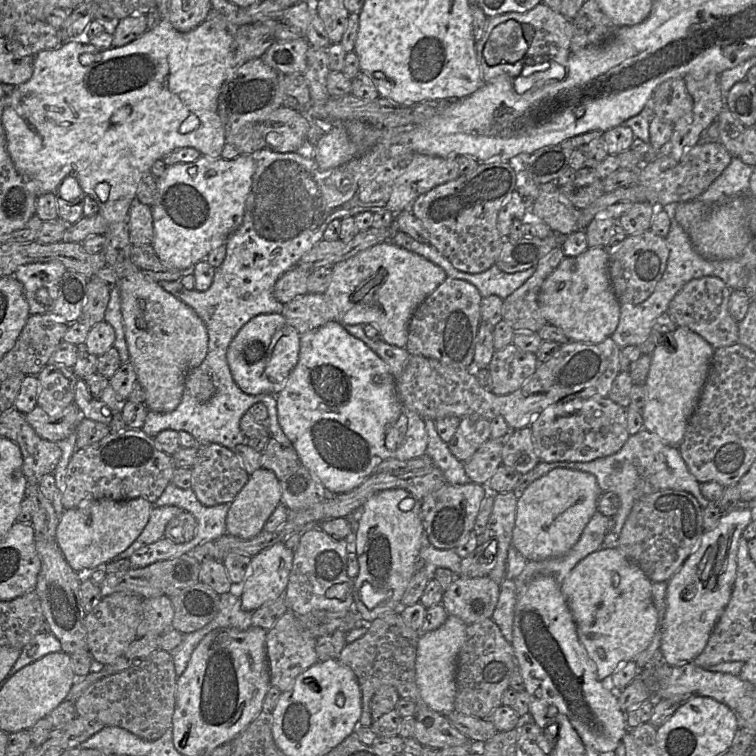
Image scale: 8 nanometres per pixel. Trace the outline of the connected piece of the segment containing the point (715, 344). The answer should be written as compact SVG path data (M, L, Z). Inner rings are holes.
M704 276L692 279L670 301L667 313L677 327L687 327L703 337L714 349L738 342L738 322L731 316L729 301L732 289L720 278Z

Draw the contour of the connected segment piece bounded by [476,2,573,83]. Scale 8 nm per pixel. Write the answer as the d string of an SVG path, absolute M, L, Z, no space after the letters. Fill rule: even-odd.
M543 2L539 3L527 12L507 12L495 17L489 17L487 19L487 25L481 39L476 42L476 58L482 74L482 78L485 83L490 82L501 75L507 75L515 80L517 77L530 75L531 70L528 70L528 68L534 63L542 63L542 66L545 66L545 68L549 69L550 67L554 67L552 62L556 63L557 65L566 67L567 75L568 59L571 54L572 36L572 20L565 18L562 14L554 11ZM508 20L515 20L521 25L524 38L528 44L528 49L524 56L515 63L504 63L496 66L489 66L485 62L483 56L483 50L486 41L488 40L494 27Z

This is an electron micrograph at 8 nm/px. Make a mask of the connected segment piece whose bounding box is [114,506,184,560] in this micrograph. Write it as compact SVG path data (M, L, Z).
M154 506L149 521L137 539L114 560L129 558L136 550L150 545L164 537L166 526L170 520L184 510L176 506Z

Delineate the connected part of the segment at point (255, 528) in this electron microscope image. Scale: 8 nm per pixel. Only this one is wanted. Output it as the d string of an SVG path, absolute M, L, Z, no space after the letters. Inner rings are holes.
M264 468L256 470L230 504L227 534L242 539L254 538L263 531L281 499L282 490L276 475Z

